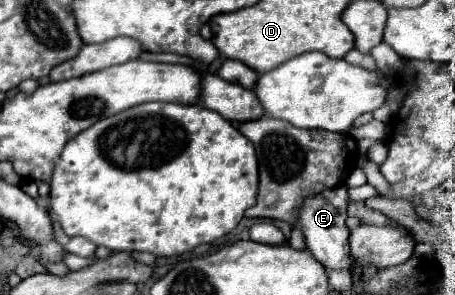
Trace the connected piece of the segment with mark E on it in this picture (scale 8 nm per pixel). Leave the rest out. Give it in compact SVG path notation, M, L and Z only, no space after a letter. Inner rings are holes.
M346 186L332 188L330 192L322 192L322 196L314 196L306 200L300 218L296 222L296 226L304 230L306 248L320 264L324 264L324 268L330 270L354 270L354 260L350 256L350 244L348 244L348 226L344 224L346 206L348 206L346 190L348 190Z

